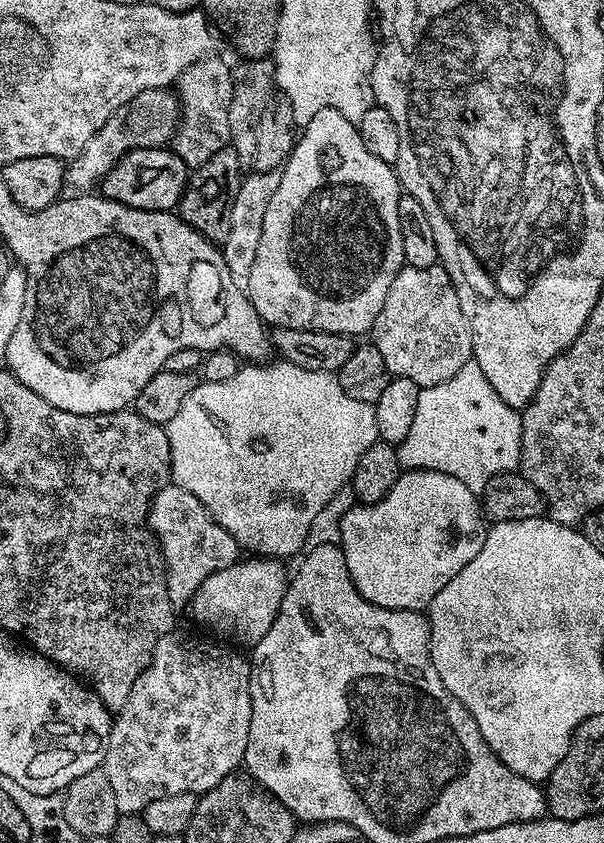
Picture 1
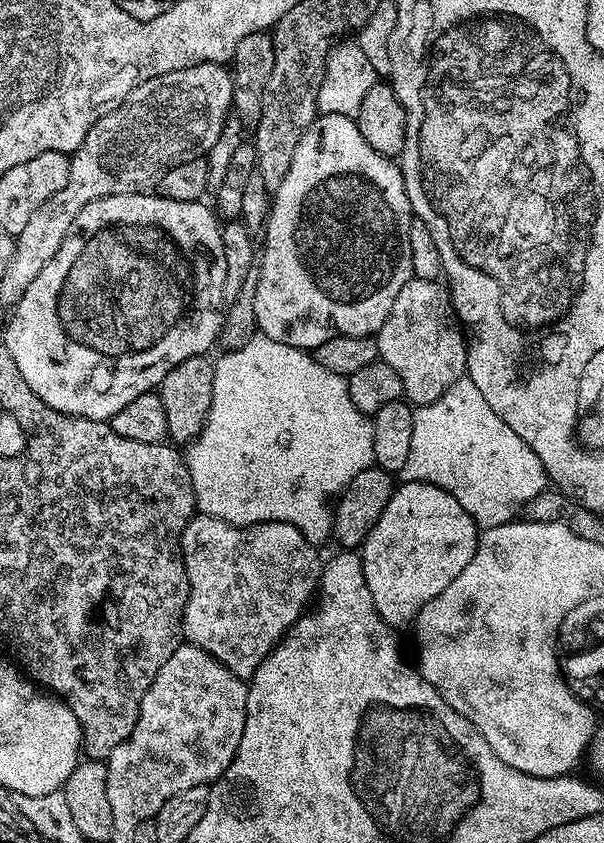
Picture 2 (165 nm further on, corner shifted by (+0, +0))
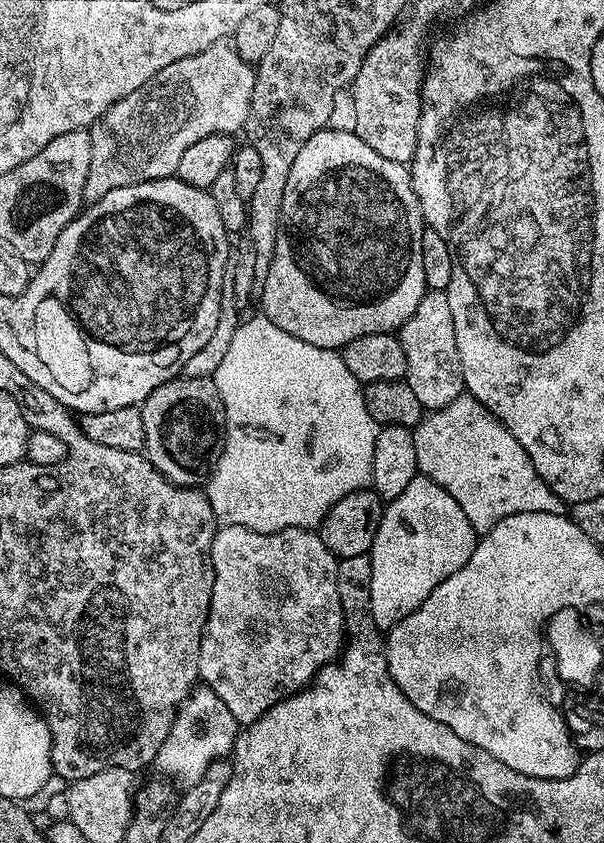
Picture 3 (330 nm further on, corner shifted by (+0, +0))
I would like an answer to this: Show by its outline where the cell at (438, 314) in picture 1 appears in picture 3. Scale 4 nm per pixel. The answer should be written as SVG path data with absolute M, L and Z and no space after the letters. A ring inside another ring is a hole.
M425 291L418 310L410 314L398 332L402 354L406 354L406 379L410 390L425 410L444 408L454 398L465 395L462 362L458 358L458 342L454 338L454 314L450 314L448 292Z

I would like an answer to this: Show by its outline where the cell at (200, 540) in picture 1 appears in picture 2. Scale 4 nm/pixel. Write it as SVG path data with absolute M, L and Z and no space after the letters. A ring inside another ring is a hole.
M197 514L189 520L184 528L184 533L180 539L180 549L184 555L184 565L186 566L186 576L188 578L188 601L184 607L183 639L187 643L206 650L206 654L218 658L218 662L222 662L222 666L226 666L234 675L241 678L251 678L260 669L269 654L274 651L277 644L287 636L288 631L297 624L309 607L310 601L317 595L322 571L322 559L320 560L319 554L316 553L319 552L317 545L312 544L300 531L286 522L249 524L246 528L240 528L236 524L227 524L213 516Z

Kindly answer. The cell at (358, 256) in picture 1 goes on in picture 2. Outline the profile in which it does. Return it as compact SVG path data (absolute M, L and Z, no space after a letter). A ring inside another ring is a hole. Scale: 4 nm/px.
M342 114L317 115L316 121L309 126L306 134L302 134L302 142L298 142L298 150L294 150L294 162L290 162L290 170L286 170L286 178L282 178L282 186L274 190L272 212L262 233L264 248L262 244L262 255L258 260L258 295L254 298L259 335L270 338L274 342L282 342L286 346L305 350L322 346L326 338L335 336L375 337L394 306L394 298L398 298L398 290L402 290L402 286L406 286L406 282L413 279L410 262L410 226L413 219L414 213L410 206L410 198L406 194L404 175L400 172L399 163L395 159L378 154L378 150L374 150L374 146L366 142L353 117Z

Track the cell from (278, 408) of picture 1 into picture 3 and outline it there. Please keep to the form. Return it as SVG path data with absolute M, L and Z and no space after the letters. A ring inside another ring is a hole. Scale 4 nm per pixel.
M257 314L249 320L248 317L241 319L240 325L234 330L234 338L230 338L230 350L226 350L226 355L222 357L214 379L224 407L224 449L212 475L206 481L206 495L221 525L233 524L255 532L281 532L287 528L316 530L334 506L334 502L342 502L346 494L354 494L354 490L362 490L371 485L374 442L378 425L374 418L370 418L370 410L366 410L360 380L354 378L354 374L350 374L346 362L342 362L339 351L322 346L310 346L310 342L302 342L302 338L286 334L286 330L278 327L269 316Z

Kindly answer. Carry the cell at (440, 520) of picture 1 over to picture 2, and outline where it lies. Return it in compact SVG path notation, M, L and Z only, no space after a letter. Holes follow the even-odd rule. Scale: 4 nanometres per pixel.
M422 482L401 483L386 502L386 510L382 510L382 518L374 522L370 534L364 539L362 545L362 559L366 586L370 586L370 598L374 598L374 606L378 614L387 624L411 625L416 615L430 602L430 598L438 598L466 566L470 566L470 558L474 558L476 547L480 545L478 525L462 506L458 506L458 498L454 498L446 490L433 484Z

